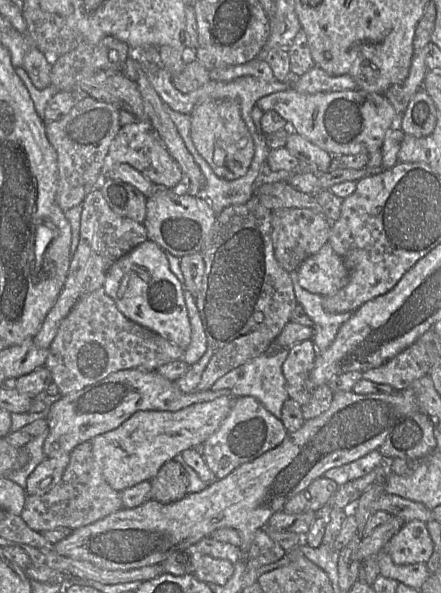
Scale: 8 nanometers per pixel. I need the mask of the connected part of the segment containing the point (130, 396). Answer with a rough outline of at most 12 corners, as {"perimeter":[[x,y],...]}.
{"perimeter":[[120,370],[48,408],[46,458],[138,411],[233,396],[187,394],[156,371]]}

